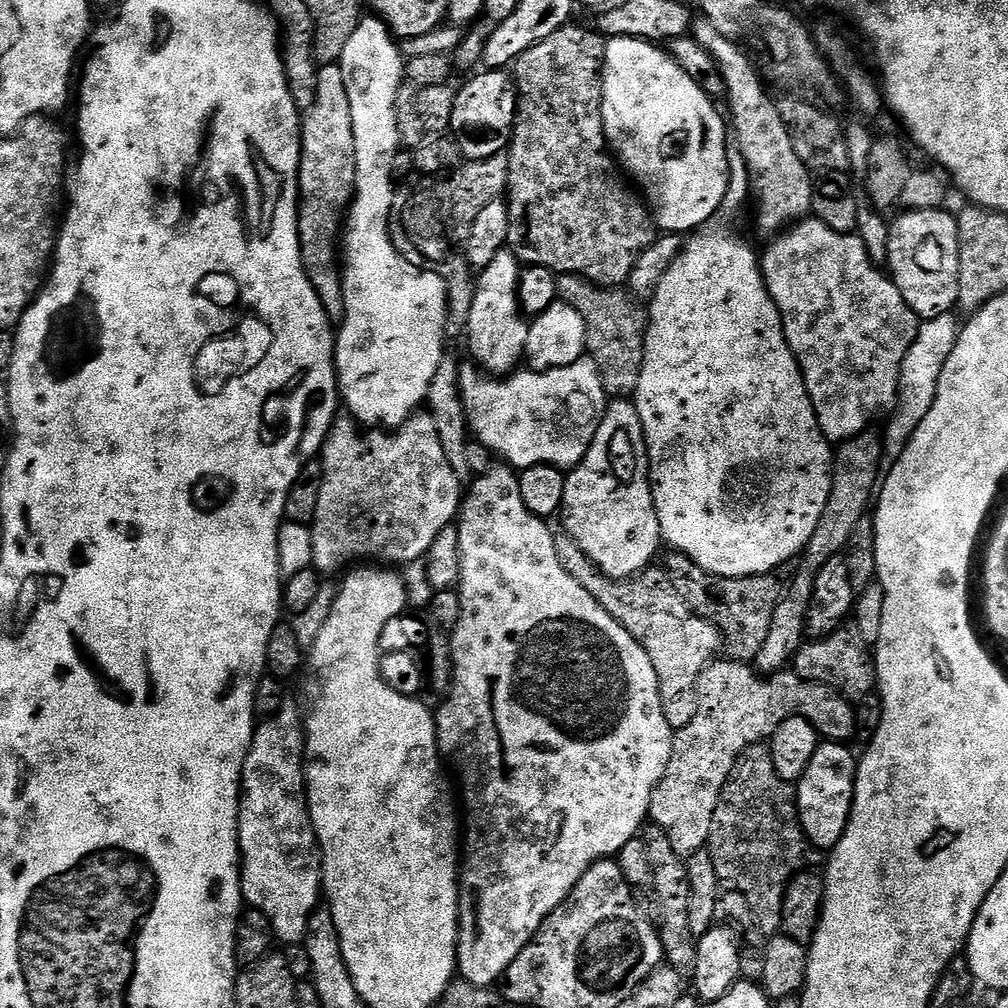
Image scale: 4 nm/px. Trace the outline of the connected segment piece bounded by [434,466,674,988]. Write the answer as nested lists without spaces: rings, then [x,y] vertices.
[[[493,466],[488,472],[475,477],[467,485],[460,502],[458,542],[460,543],[462,570],[460,571],[458,591],[460,593],[462,614],[458,618],[458,626],[450,633],[452,641],[452,689],[448,691],[446,699],[441,703],[445,704],[440,709],[437,707],[434,712],[436,718],[436,747],[439,748],[441,757],[447,763],[449,760],[456,767],[456,776],[460,779],[460,792],[464,795],[464,808],[462,804],[462,867],[458,872],[460,882],[460,933],[456,939],[456,966],[463,980],[479,988],[492,988],[495,985],[495,980],[497,983],[503,977],[504,971],[510,966],[510,962],[514,962],[514,958],[518,958],[518,954],[522,954],[522,950],[530,942],[532,935],[542,926],[542,922],[566,899],[570,894],[570,890],[574,890],[574,886],[578,886],[582,874],[586,874],[586,870],[590,870],[590,866],[594,866],[600,860],[615,857],[616,853],[622,850],[622,846],[626,846],[626,842],[635,840],[641,835],[642,829],[649,819],[650,798],[654,794],[658,782],[662,782],[662,778],[666,774],[666,766],[670,762],[674,735],[670,722],[666,722],[666,714],[662,714],[662,702],[660,701],[660,691],[658,690],[658,674],[654,674],[654,666],[650,666],[650,658],[646,654],[646,650],[617,620],[610,618],[610,614],[606,614],[606,610],[602,610],[602,606],[598,606],[598,602],[594,602],[594,598],[590,598],[590,594],[586,594],[586,590],[582,590],[582,586],[578,586],[578,582],[574,582],[574,578],[570,578],[570,574],[566,574],[566,570],[562,570],[562,562],[558,562],[558,550],[556,549],[554,532],[551,532],[544,525],[547,523],[541,517],[530,514],[530,510],[526,510],[526,502],[522,502],[519,475],[511,467],[500,467],[504,468]]]

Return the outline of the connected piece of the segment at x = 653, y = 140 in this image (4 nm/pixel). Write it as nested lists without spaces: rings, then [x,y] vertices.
[[[614,36],[605,43],[602,86],[604,136],[619,167],[633,181],[636,179],[640,183],[639,191],[650,205],[652,219],[661,233],[695,233],[711,220],[726,194],[729,129],[725,117],[723,120],[715,107],[719,108],[712,97],[696,85],[686,70],[672,61],[663,47],[629,36]]]

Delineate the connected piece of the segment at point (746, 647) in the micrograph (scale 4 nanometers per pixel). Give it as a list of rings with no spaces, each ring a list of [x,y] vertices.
[[[675,550],[667,554],[666,571],[674,590],[682,594],[682,602],[686,602],[688,609],[698,613],[703,620],[719,630],[727,659],[755,661],[758,650],[762,650],[762,645],[766,643],[774,610],[778,610],[778,602],[784,597],[786,580],[776,572],[767,572],[765,576],[744,576],[740,580],[728,580],[724,576],[711,576],[709,572],[702,570],[702,566],[686,558],[686,554]]]

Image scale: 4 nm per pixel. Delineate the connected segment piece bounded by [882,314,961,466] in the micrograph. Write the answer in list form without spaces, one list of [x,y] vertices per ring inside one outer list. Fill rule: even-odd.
[[[949,314],[923,321],[918,330],[918,338],[914,338],[914,346],[906,350],[906,358],[900,371],[900,395],[894,411],[887,417],[888,429],[882,432],[885,465],[896,463],[896,459],[910,442],[914,430],[922,426],[922,418],[926,418],[926,414],[930,414],[930,406],[934,406],[938,382],[942,378],[942,366],[946,366],[946,358],[950,358],[950,350],[954,350],[956,339],[960,336],[961,325],[956,324],[954,317],[955,315]]]

